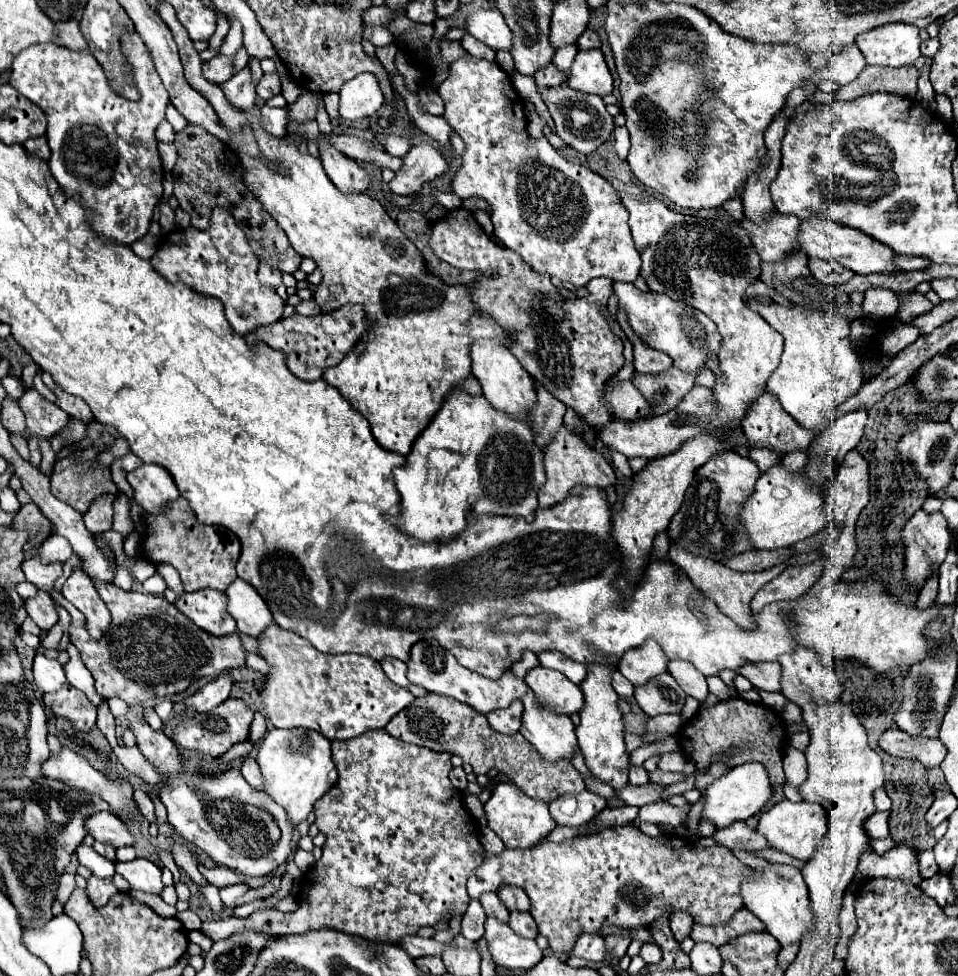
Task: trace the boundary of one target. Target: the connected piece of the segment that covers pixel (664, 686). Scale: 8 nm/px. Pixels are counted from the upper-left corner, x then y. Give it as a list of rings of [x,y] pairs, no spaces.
[[[668,672],[648,680],[644,686],[638,686],[634,690],[634,698],[648,716],[680,714],[686,702],[684,690]]]

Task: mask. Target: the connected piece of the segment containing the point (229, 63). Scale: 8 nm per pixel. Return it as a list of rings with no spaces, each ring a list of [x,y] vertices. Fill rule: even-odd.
[[[214,56],[212,60],[204,62],[202,74],[210,82],[216,82],[216,84],[226,82],[234,74],[234,56]]]

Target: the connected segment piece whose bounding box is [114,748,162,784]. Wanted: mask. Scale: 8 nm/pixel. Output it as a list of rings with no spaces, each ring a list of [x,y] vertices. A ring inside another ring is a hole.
[[[114,748],[118,760],[124,764],[124,768],[136,776],[140,776],[146,784],[158,784],[162,782],[162,772],[152,766],[152,762],[144,760],[140,750],[136,748]]]

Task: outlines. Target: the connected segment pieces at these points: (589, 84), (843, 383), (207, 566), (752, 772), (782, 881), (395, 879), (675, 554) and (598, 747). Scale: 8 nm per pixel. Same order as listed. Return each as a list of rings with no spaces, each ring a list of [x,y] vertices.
[[[578,50],[568,86],[586,94],[606,96],[612,92],[612,74],[600,50]]]
[[[748,302],[766,322],[784,336],[780,366],[772,372],[766,390],[774,394],[782,408],[804,428],[812,428],[820,438],[830,426],[830,414],[862,386],[860,356],[850,344],[850,322],[836,312],[814,312],[804,306],[780,306]]]
[[[170,502],[152,518],[146,518],[140,554],[154,564],[172,564],[182,578],[186,592],[202,588],[226,590],[236,578],[236,562],[240,558],[240,540],[222,526],[206,526],[196,520],[192,508],[184,502]]]
[[[760,762],[742,764],[742,766],[732,768],[728,774],[720,776],[702,792],[704,808],[702,808],[700,818],[712,822],[718,830],[722,830],[736,820],[746,820],[748,816],[754,816],[756,812],[760,812],[760,808],[770,800],[770,796],[772,796],[772,786],[770,786],[764,766]]]
[[[768,864],[766,868],[750,868],[750,872],[742,878],[742,900],[744,906],[756,914],[766,930],[782,944],[788,946],[792,942],[802,940],[802,936],[812,928],[812,912],[808,900],[808,888],[798,868],[790,864]]]
[[[380,728],[380,730],[366,730],[364,734],[360,734],[356,738],[350,738],[350,740],[332,740],[332,760],[334,760],[334,764],[336,764],[336,768],[340,772],[338,784],[334,788],[330,788],[314,806],[316,826],[320,828],[322,834],[326,834],[326,844],[324,844],[322,858],[316,860],[316,864],[304,874],[304,888],[310,888],[310,892],[304,892],[304,898],[300,900],[298,910],[292,912],[292,914],[284,914],[284,912],[278,912],[274,908],[268,908],[268,910],[254,912],[246,920],[236,918],[236,916],[230,916],[230,918],[224,918],[224,920],[212,920],[212,922],[206,920],[206,922],[202,922],[202,932],[208,938],[212,938],[214,942],[216,940],[224,940],[224,938],[228,938],[228,936],[232,936],[236,932],[242,932],[244,928],[262,930],[262,932],[268,932],[268,934],[284,934],[284,936],[286,934],[306,934],[310,930],[330,928],[330,930],[338,930],[338,932],[344,932],[344,934],[362,936],[366,940],[388,938],[392,942],[398,942],[406,934],[416,934],[422,926],[436,926],[442,920],[450,920],[452,914],[464,914],[466,912],[468,902],[470,902],[470,896],[466,892],[466,880],[468,880],[468,874],[476,866],[480,866],[480,862],[482,862],[486,852],[484,852],[484,848],[482,848],[482,844],[478,840],[478,834],[480,834],[478,824],[466,810],[464,794],[450,784],[450,778],[448,778],[448,774],[452,770],[450,754],[448,752],[432,752],[428,748],[406,744],[406,742],[390,736],[384,728]]]
[[[670,546],[670,552],[668,552],[670,560],[682,568],[686,572],[686,576],[696,582],[696,586],[708,596],[712,598],[720,610],[724,614],[728,614],[736,624],[740,624],[742,628],[752,628],[752,614],[750,614],[750,600],[754,598],[754,594],[764,586],[768,584],[772,578],[776,578],[784,566],[774,566],[770,570],[762,570],[762,572],[736,572],[736,570],[728,570],[728,566],[720,564],[720,562],[714,562],[714,560],[706,560],[706,558],[700,558],[700,556],[692,556],[692,552],[688,550],[680,550],[680,546]]]
[[[588,666],[588,676],[580,684],[584,692],[584,708],[580,710],[580,726],[576,728],[576,736],[590,772],[612,788],[622,788],[626,784],[626,772],[630,768],[630,752],[624,744],[626,724],[622,712],[618,710],[618,694],[610,686],[610,670],[614,670],[614,666]]]

